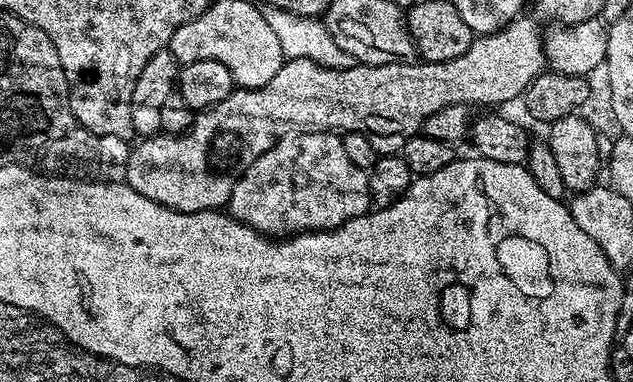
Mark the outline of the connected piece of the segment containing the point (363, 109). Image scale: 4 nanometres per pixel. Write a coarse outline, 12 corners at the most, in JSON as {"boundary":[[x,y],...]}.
{"boundary":[[516,18],[446,62],[288,59],[182,134],[142,137],[125,182],[221,210],[288,134],[398,153],[439,108],[501,108],[546,69]]}

